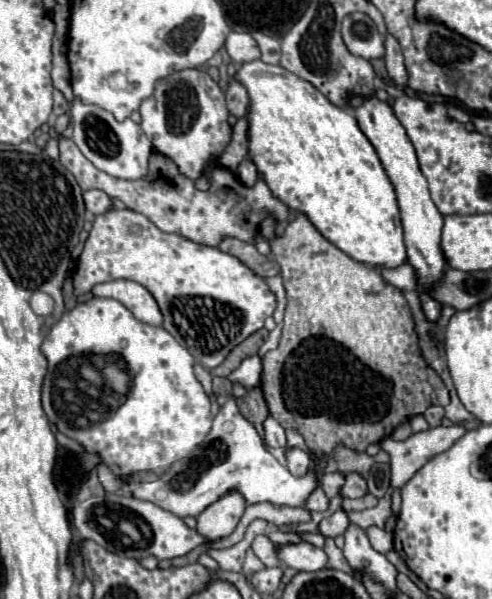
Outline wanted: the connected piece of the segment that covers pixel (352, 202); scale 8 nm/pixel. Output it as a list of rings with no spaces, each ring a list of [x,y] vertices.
[[[261,59],[243,63],[235,77],[249,91],[249,157],[265,177],[271,193],[287,203],[289,209],[305,213],[325,239],[355,261],[383,269],[401,267],[407,261],[407,253],[395,189],[351,109],[333,105],[309,81],[289,73],[281,65],[269,65]]]

